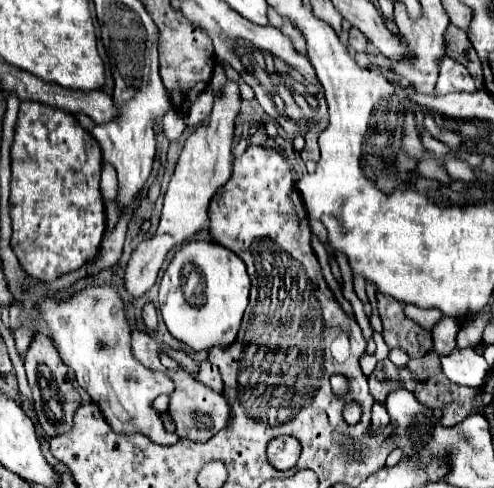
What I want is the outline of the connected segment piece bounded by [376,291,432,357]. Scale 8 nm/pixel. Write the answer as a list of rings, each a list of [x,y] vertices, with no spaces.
[[[376,291],[378,315],[382,319],[382,337],[390,349],[402,349],[410,357],[424,357],[432,351],[432,335],[404,313],[404,305]]]

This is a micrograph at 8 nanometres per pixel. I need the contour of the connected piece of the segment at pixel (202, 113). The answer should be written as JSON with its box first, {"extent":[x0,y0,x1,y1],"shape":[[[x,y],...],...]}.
{"extent":[186,85,214,127],"shape":[[[208,85],[204,89],[204,95],[200,95],[200,99],[196,99],[196,103],[192,103],[192,107],[188,109],[188,113],[186,113],[186,125],[194,127],[194,125],[202,123],[210,115],[212,103],[214,103],[214,91]]]}

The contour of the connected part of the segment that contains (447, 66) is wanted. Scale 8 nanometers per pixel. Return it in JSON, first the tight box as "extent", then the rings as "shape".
{"extent":[436,57,476,95],"shape":[[[444,57],[440,59],[440,75],[438,75],[438,93],[436,95],[446,95],[446,93],[474,93],[476,85],[464,65],[458,61]]]}

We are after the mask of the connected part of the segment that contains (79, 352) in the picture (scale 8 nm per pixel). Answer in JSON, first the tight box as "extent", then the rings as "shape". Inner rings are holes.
{"extent":[38,287,178,445],"shape":[[[88,287],[64,301],[44,297],[40,299],[38,311],[40,319],[44,319],[52,331],[62,361],[74,371],[78,385],[100,405],[106,421],[116,433],[144,433],[158,445],[174,445],[178,441],[176,433],[166,433],[160,413],[152,409],[152,401],[158,395],[170,395],[174,383],[166,373],[154,373],[134,359],[124,303],[116,287]]]}

